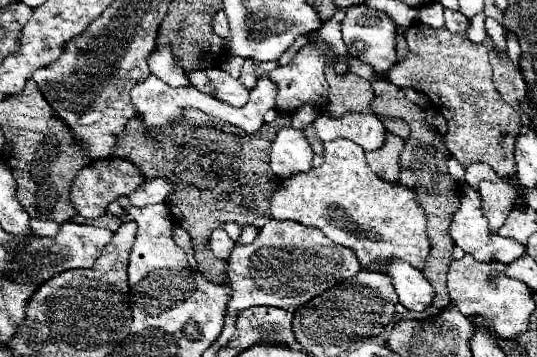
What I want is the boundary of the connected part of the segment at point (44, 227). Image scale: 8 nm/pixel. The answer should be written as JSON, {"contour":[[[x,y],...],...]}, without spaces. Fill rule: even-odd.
{"contour":[[[30,220],[30,230],[36,236],[52,236],[58,230],[56,222],[46,222],[46,220]]]}

